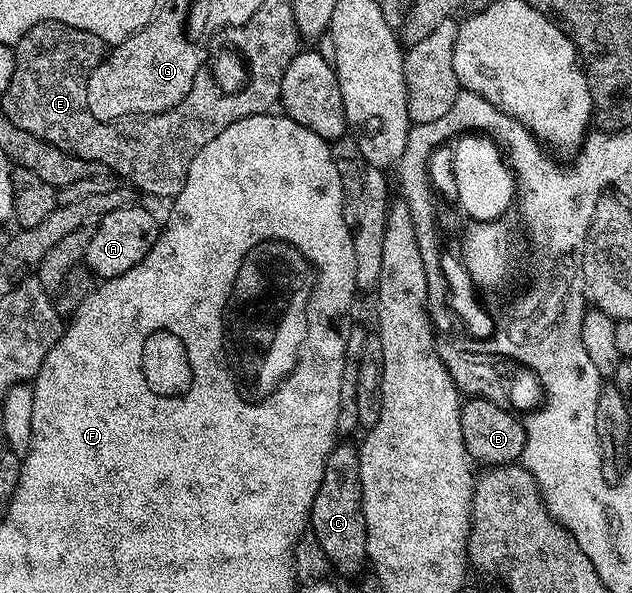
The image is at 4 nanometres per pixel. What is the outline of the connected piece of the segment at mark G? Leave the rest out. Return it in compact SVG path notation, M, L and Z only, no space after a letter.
M147 25L131 38L116 45L101 64L95 66L87 81L87 106L94 118L116 122L130 116L154 116L160 112L170 112L176 104L183 102L183 98L187 98L195 78L193 68L199 70L197 56L193 56L197 48L193 48L189 40L165 40L165 36L169 36L169 32L157 32L157 28Z

